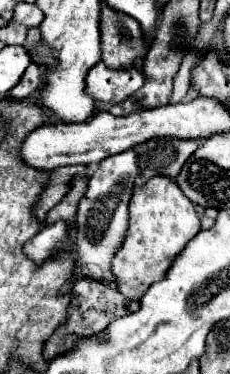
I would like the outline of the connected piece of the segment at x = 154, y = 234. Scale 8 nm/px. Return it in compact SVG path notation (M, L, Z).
M150 178L144 184L138 184L132 192L128 206L128 228L126 238L112 258L112 272L116 276L116 288L130 300L140 300L150 284L162 280L170 270L174 258L186 248L186 244L200 232L200 220L196 214L196 206L182 194L172 178Z

